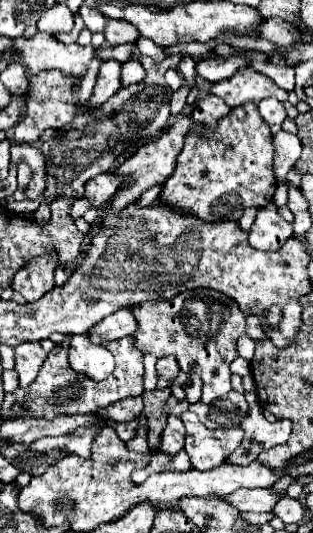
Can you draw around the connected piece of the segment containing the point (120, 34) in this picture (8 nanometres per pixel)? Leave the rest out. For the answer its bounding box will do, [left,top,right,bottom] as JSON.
[105,19,141,47]

